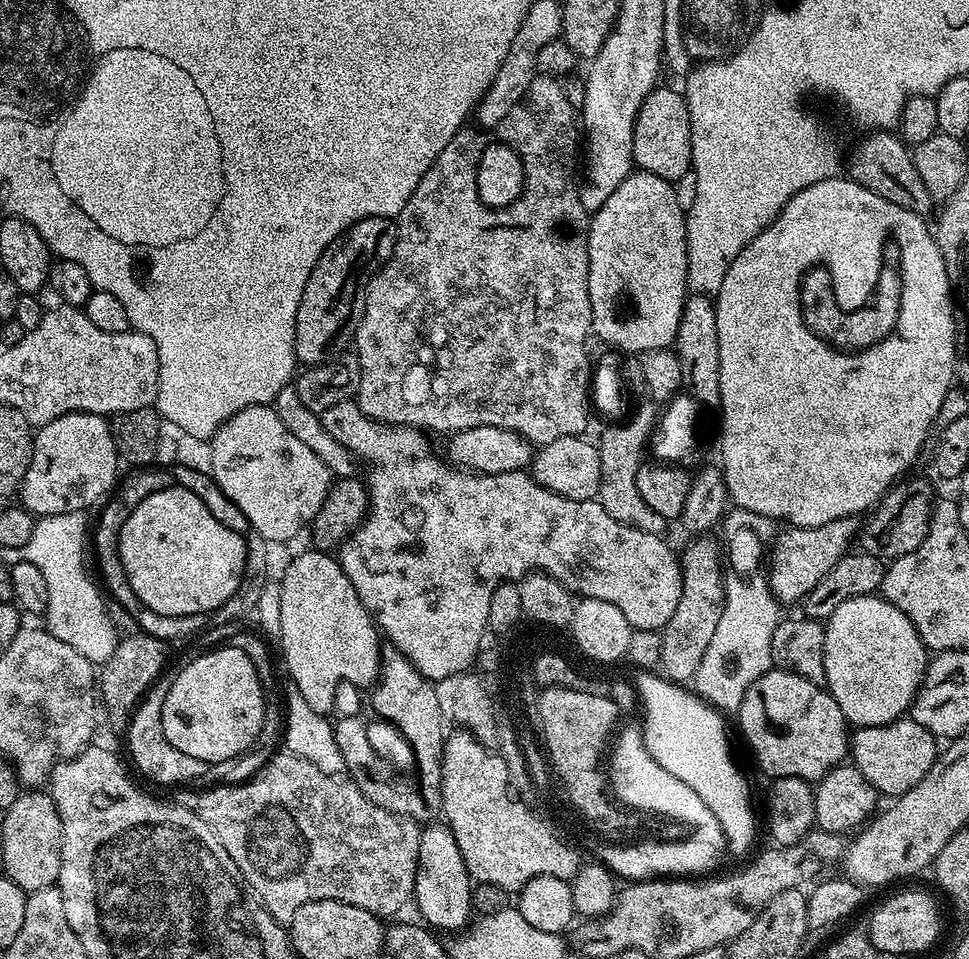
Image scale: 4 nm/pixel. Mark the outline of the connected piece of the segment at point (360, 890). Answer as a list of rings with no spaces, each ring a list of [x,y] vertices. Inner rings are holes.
[[[280,750],[252,779],[244,781],[243,784],[213,786],[199,794],[201,796],[197,798],[196,804],[194,803],[196,816],[202,818],[202,822],[206,822],[206,826],[210,826],[210,830],[214,830],[214,834],[218,838],[218,842],[222,842],[226,854],[230,854],[234,866],[238,866],[238,870],[244,875],[244,883],[260,897],[261,904],[271,914],[272,919],[278,921],[279,924],[291,925],[296,911],[312,900],[341,900],[347,904],[365,908],[378,917],[387,918],[387,916],[394,915],[395,912],[402,911],[413,899],[416,890],[416,863],[418,862],[421,825],[415,824],[412,820],[403,820],[402,817],[395,816],[391,807],[383,808],[370,802],[370,798],[366,798],[366,794],[362,794],[362,790],[358,790],[358,786],[351,778],[345,778],[343,775],[331,776],[318,770],[318,766],[314,766],[314,762],[293,752]]]

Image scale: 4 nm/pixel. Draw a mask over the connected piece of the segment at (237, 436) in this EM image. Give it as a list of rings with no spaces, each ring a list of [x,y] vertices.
[[[255,404],[242,409],[210,437],[211,444],[210,475],[246,514],[251,531],[276,542],[292,540],[309,527],[331,488],[332,475],[305,443],[290,434],[274,407]]]

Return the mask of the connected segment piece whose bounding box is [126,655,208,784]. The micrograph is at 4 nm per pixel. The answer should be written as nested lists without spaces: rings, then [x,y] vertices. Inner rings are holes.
[[[180,656],[171,661],[160,674],[160,679],[154,681],[151,688],[144,694],[144,699],[136,705],[136,711],[132,713],[128,721],[126,739],[128,739],[128,752],[136,763],[136,768],[148,780],[156,784],[188,784],[198,782],[202,774],[206,774],[208,763],[198,758],[190,758],[190,754],[182,754],[170,742],[166,742],[166,734],[162,730],[162,706],[166,702],[166,694],[170,694],[170,686],[178,674],[188,665],[189,657]]]

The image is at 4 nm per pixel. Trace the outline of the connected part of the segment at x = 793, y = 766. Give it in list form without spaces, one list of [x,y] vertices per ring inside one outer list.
[[[769,670],[759,676],[746,690],[738,713],[740,728],[756,755],[756,760],[769,772],[769,777],[793,776],[809,782],[819,782],[821,778],[837,767],[850,752],[850,725],[845,720],[838,702],[819,684],[812,684],[793,672]]]

